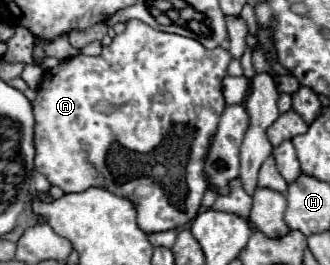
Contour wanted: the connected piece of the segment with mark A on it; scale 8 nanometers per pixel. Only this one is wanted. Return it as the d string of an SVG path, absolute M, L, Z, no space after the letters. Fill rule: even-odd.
M136 19L128 21L126 31L116 35L112 45L104 47L100 57L76 55L46 71L36 101L32 103L36 119L36 169L64 193L84 191L96 185L130 199L138 211L138 225L146 233L168 231L190 223L200 211L202 195L208 189L204 161L218 119L226 107L222 97L222 77L226 75L230 61L230 53L222 47L206 49L196 39L162 33ZM90 131L114 131L118 139L126 139L126 147L136 155L130 169L116 167L116 177L98 175L90 159L86 159L86 139L90 139Z

